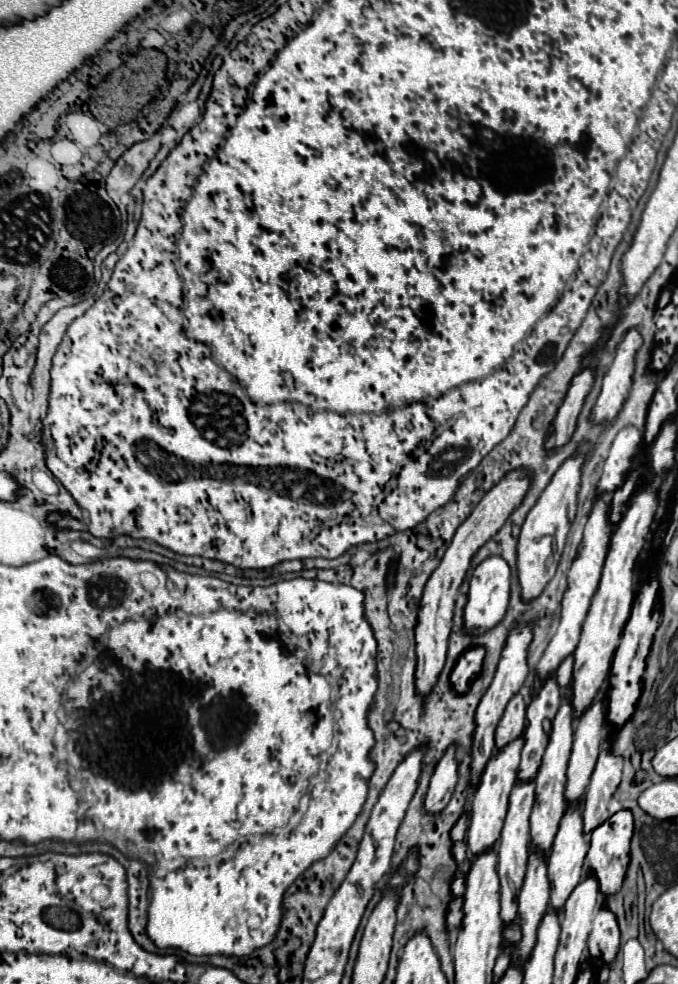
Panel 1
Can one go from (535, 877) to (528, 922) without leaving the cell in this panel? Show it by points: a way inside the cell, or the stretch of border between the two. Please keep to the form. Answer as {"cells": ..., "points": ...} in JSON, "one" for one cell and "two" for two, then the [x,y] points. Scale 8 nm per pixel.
{"cells":"one","points":[[529,899]]}

